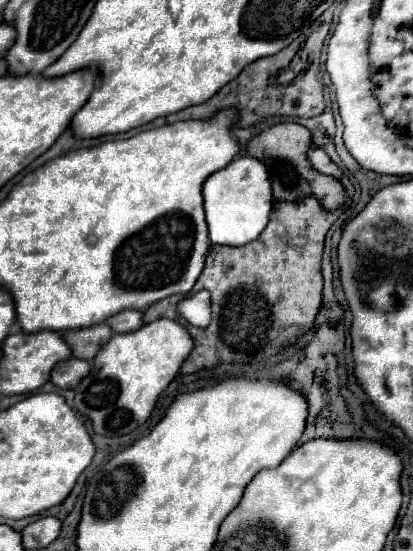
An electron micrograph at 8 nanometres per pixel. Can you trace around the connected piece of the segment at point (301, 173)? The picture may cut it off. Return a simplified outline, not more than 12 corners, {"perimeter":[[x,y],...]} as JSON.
{"perimeter":[[281,122],[255,134],[247,154],[271,176],[273,198],[347,200],[339,180],[311,168],[311,132]]}

